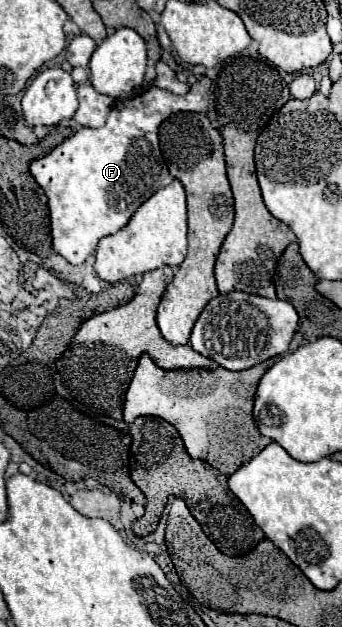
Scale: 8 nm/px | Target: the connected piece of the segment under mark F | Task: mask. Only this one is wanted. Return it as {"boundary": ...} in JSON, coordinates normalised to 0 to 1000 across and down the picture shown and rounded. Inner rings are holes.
{"boundary":[[[588,123],[547,152],[506,152],[482,142],[401,148],[365,164],[336,164],[301,203],[243,203],[143,247],[91,260],[91,279],[143,317],[155,400],[208,423],[237,423],[278,400],[295,378],[365,362],[412,324],[506,289],[465,238],[459,206],[506,180],[599,177],[611,142],[617,129]]]}

